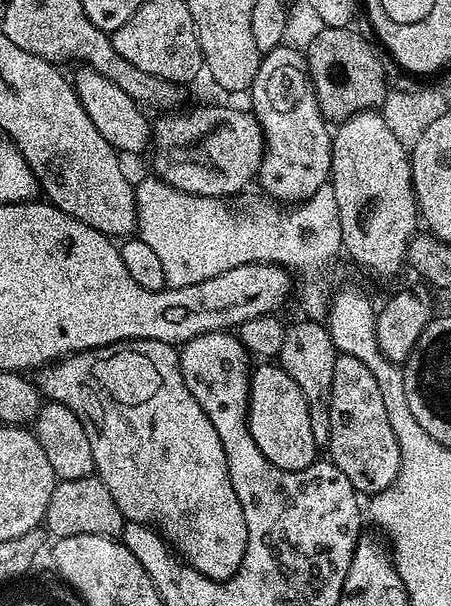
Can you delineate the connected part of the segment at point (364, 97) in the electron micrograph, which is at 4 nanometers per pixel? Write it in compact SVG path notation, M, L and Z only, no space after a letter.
M325 27L322 31L319 32L319 35L315 36L313 42L307 46L307 60L309 62L309 77L313 80L313 90L315 95L319 99L319 107L321 108L321 114L325 116L326 121L330 123L340 123L345 121L347 118L352 116L353 113L356 113L358 110L376 110L383 101L385 94L387 92L387 84L385 85L385 69L381 66L381 61L377 58L377 53L375 50L369 46L369 41L361 33L356 33L356 28L346 27L343 29L330 29Z

